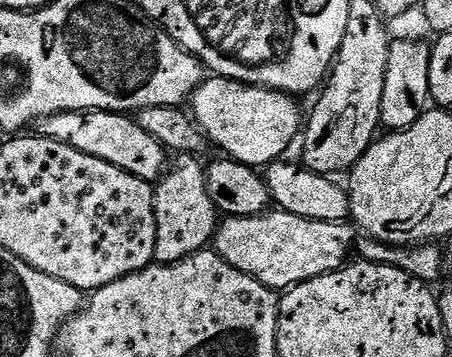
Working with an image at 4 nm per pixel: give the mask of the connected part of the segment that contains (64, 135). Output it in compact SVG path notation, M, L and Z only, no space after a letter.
M56 113L44 118L39 128L40 136L67 143L67 147L75 147L83 155L95 155L95 159L103 159L103 163L111 163L111 167L119 167L144 181L156 182L166 172L167 150L152 135L147 135L136 119L124 113Z

